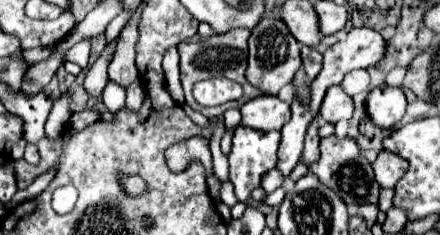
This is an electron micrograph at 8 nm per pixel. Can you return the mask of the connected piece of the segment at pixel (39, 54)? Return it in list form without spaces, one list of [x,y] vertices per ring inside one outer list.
[[[33,48],[33,50],[23,52],[23,58],[25,58],[27,62],[41,62],[41,60],[47,60],[49,54],[51,54],[49,48]]]

